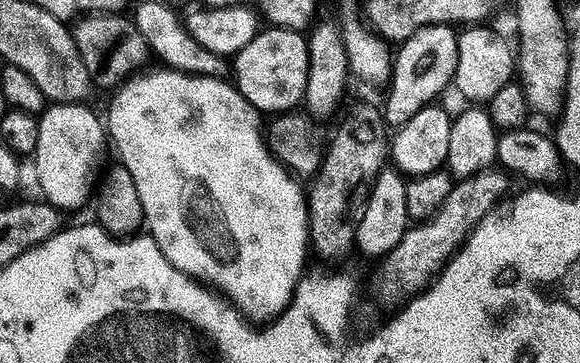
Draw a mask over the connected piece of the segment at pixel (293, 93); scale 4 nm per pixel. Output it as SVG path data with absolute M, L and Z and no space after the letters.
M266 27L257 33L251 46L247 46L232 61L232 83L243 94L245 103L262 114L289 114L304 105L311 54L308 39L297 32L300 31L296 27Z

